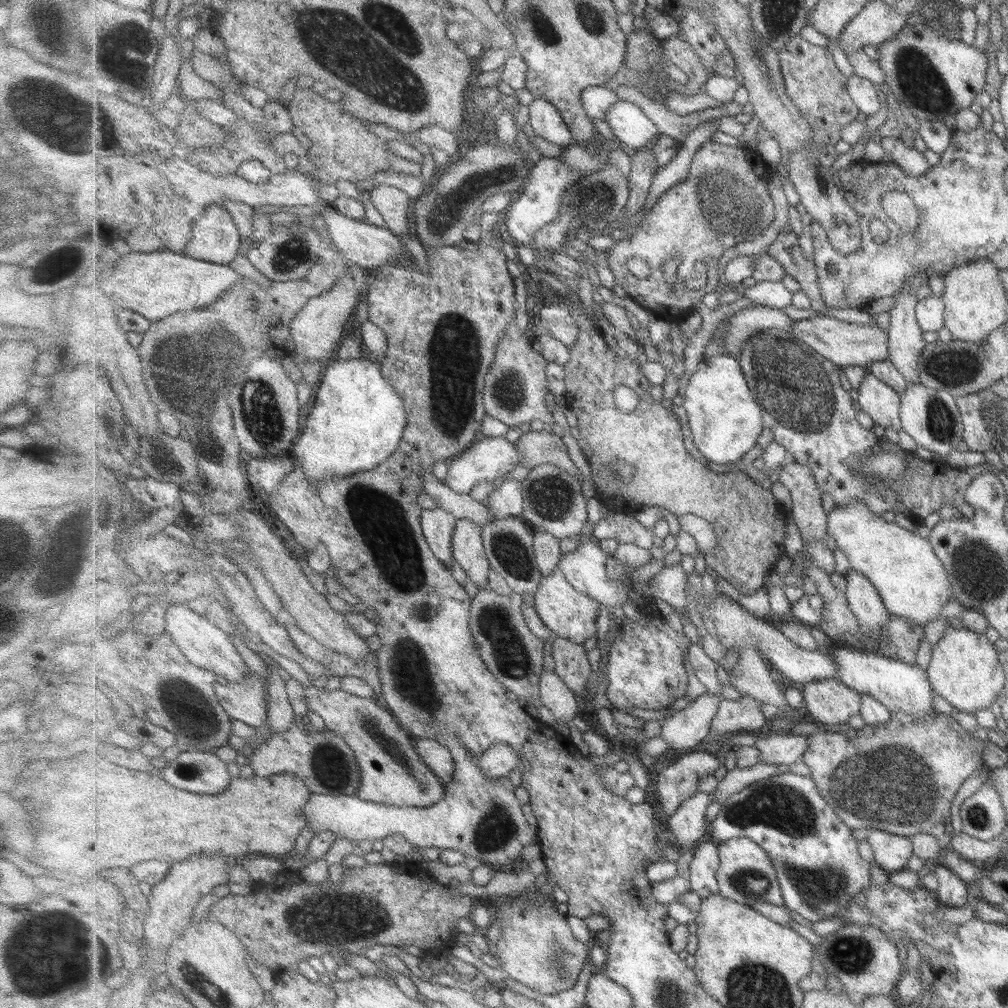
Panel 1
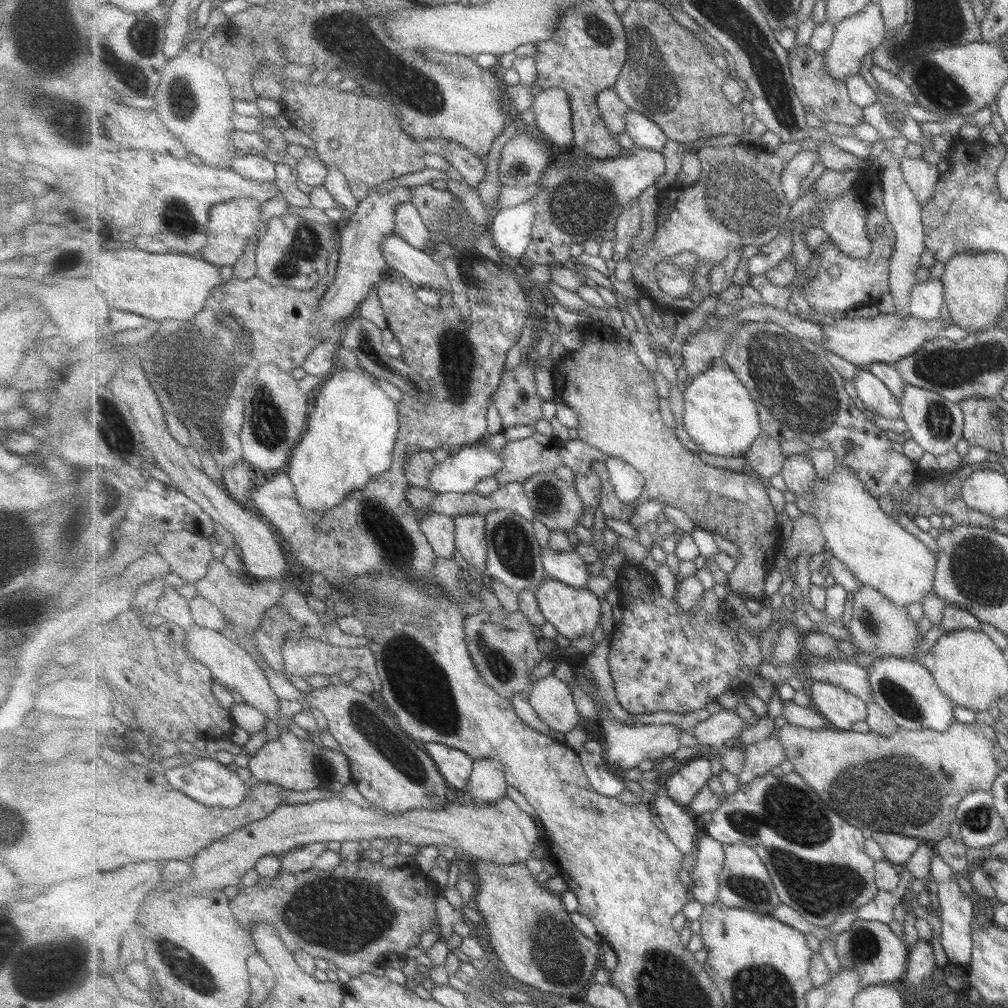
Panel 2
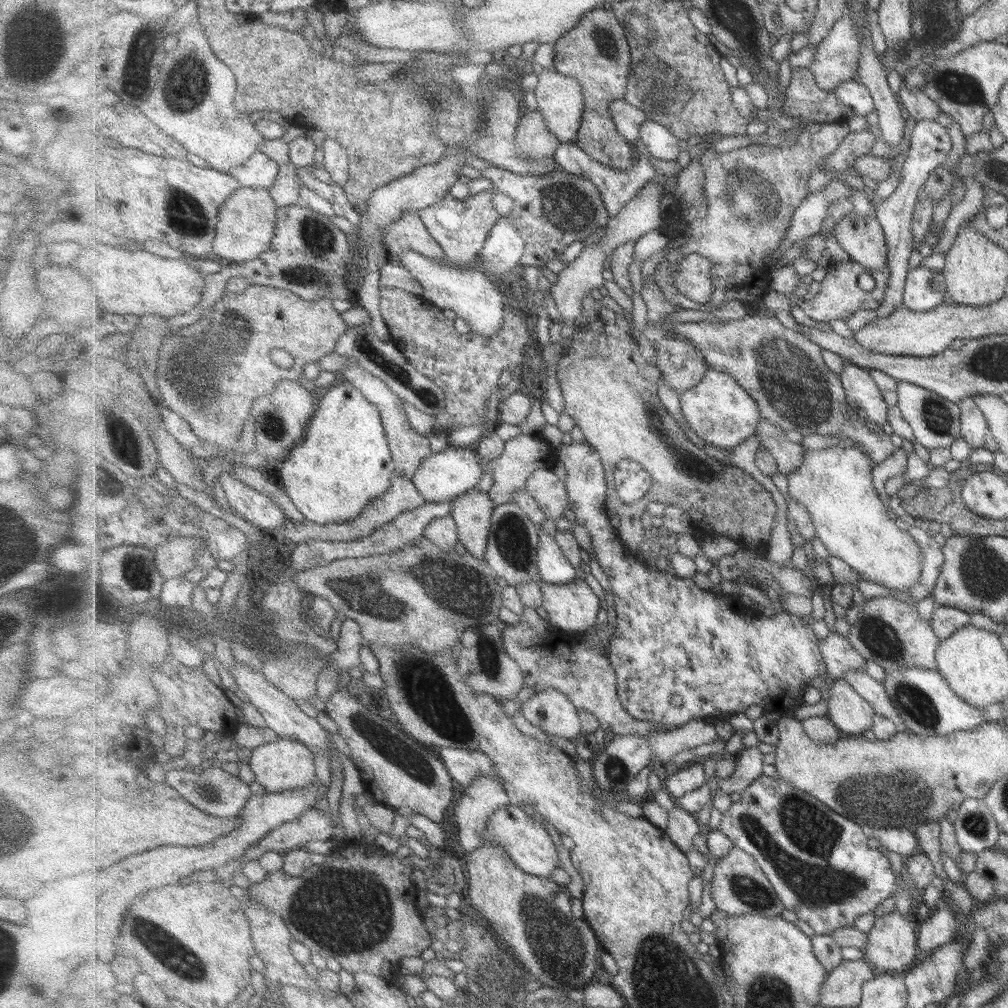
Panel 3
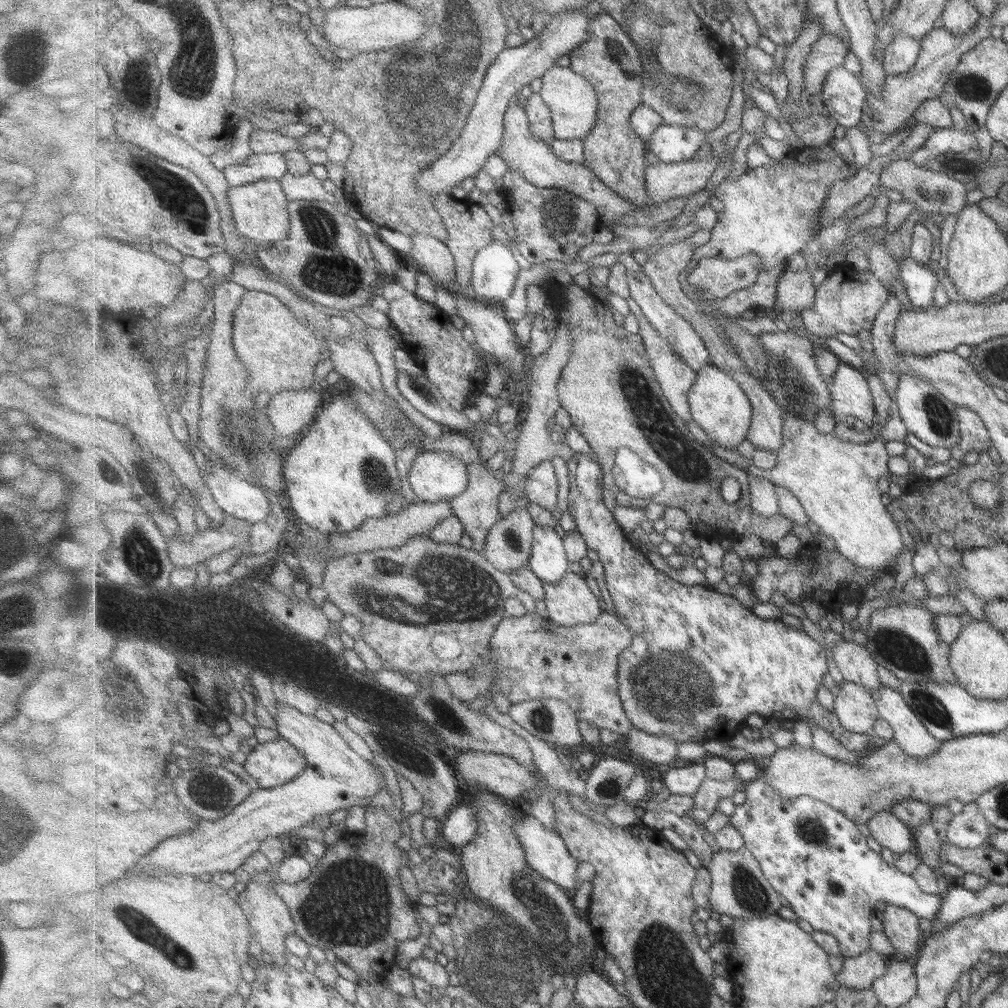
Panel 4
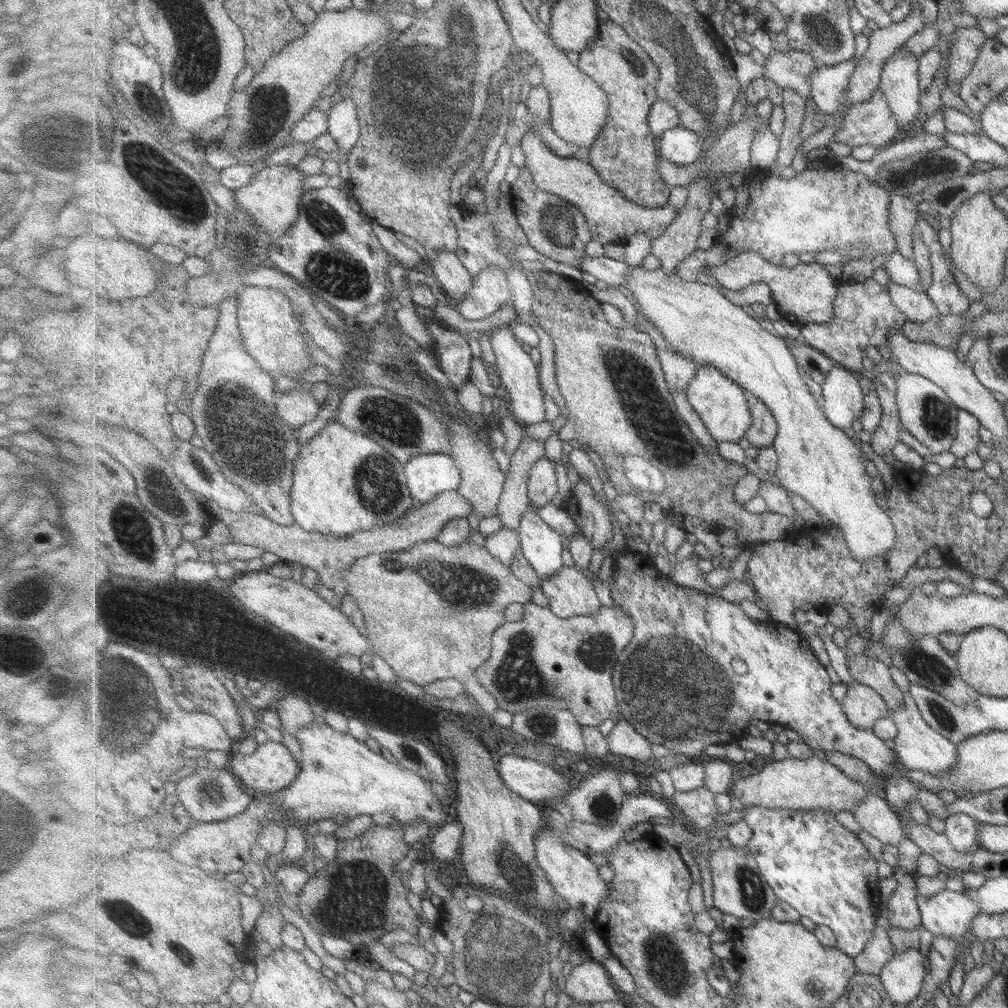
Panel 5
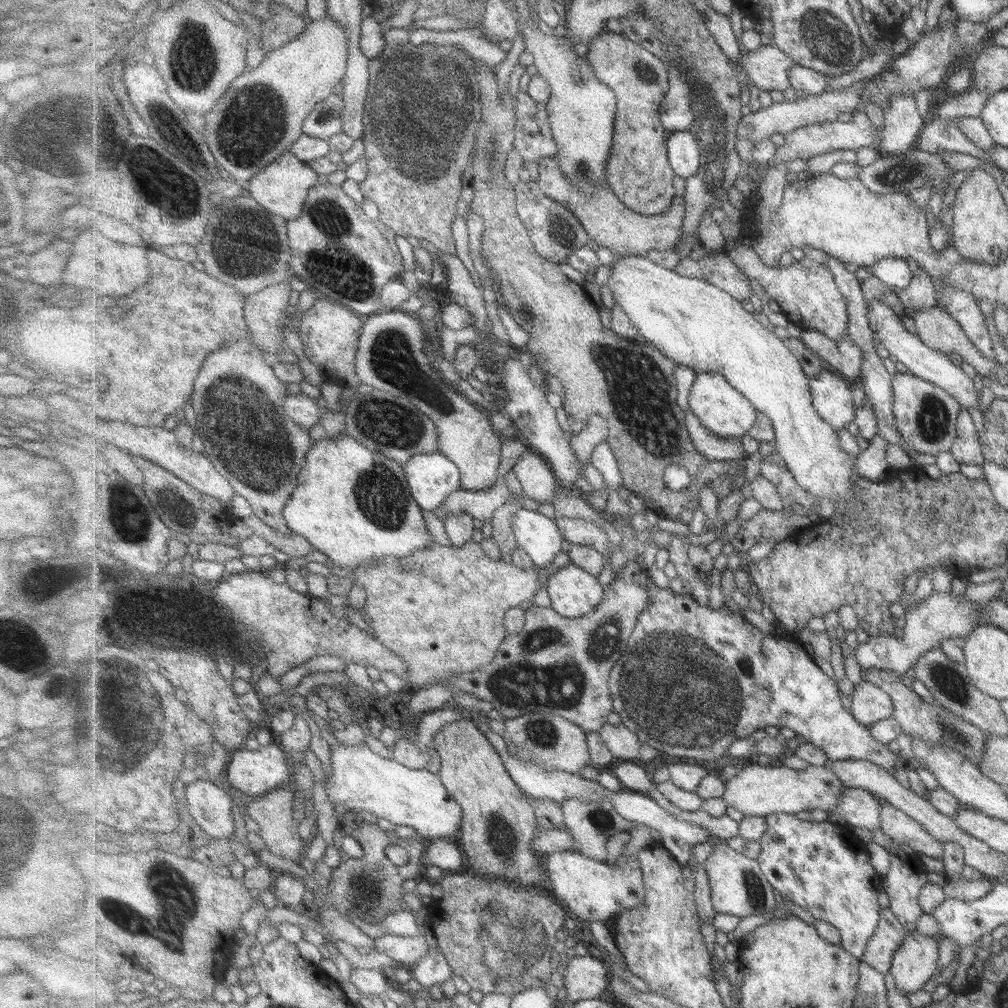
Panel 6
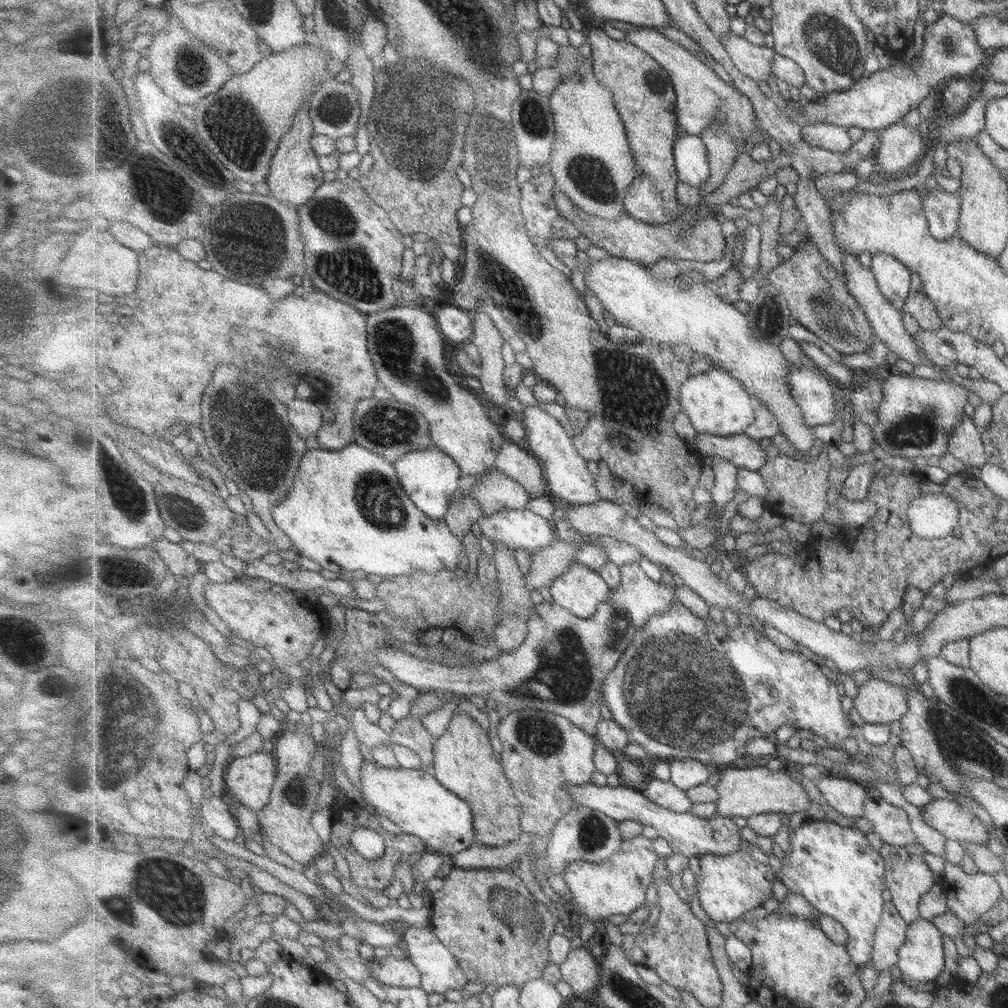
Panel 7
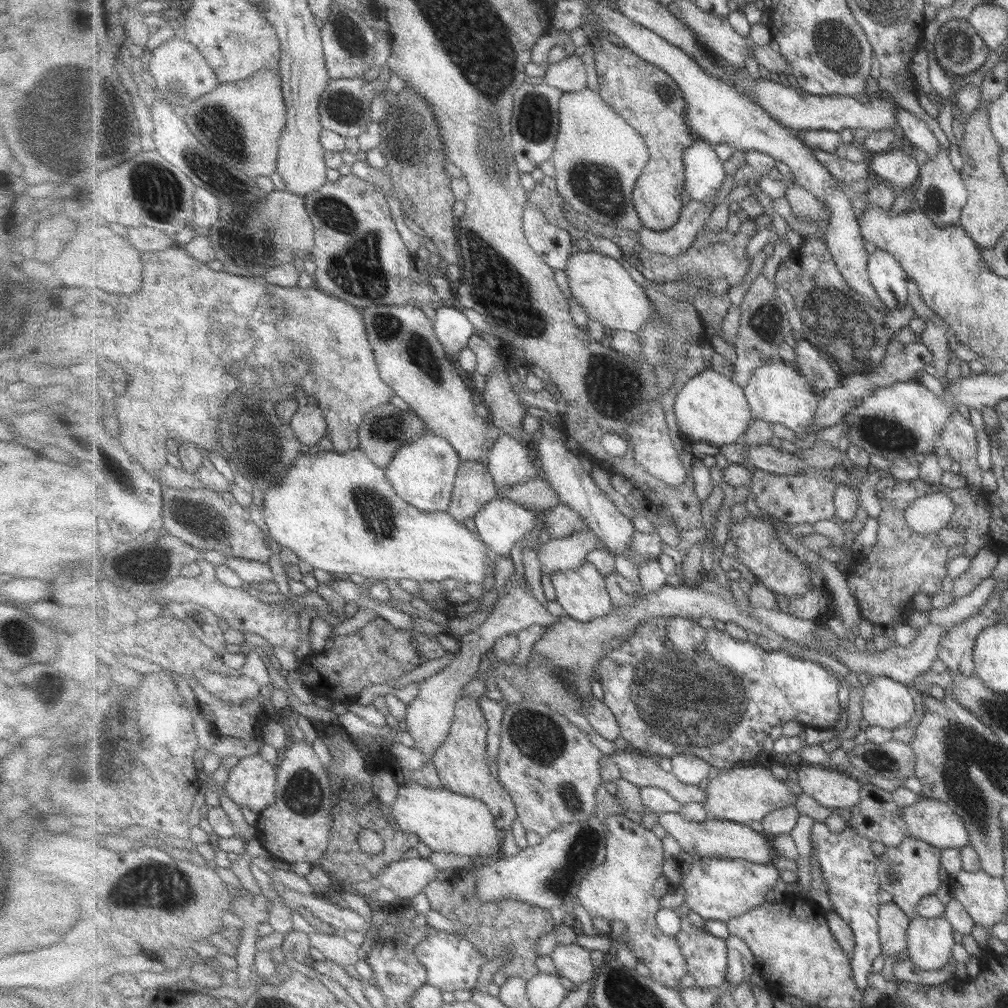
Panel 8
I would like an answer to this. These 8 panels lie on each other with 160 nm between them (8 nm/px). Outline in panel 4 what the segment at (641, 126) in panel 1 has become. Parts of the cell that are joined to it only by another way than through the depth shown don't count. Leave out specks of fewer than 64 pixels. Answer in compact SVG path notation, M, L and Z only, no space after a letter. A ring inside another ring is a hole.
M662 124L647 148L663 163L690 161L708 143L707 134L709 131Z

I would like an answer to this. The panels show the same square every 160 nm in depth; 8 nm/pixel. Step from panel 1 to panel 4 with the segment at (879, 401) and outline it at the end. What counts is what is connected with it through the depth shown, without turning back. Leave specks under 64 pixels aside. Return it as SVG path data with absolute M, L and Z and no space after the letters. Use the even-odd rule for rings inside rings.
M841 363L830 384L831 410L838 422L855 417L868 427L875 423L877 406L870 389L869 375L863 369Z

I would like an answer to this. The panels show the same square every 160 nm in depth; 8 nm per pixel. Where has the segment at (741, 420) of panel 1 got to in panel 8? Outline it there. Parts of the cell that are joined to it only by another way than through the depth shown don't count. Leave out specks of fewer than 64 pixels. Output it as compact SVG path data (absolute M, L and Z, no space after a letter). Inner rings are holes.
M711 368L692 378L679 390L674 406L679 429L692 442L707 442L720 447L741 443L754 415L744 388L734 379Z

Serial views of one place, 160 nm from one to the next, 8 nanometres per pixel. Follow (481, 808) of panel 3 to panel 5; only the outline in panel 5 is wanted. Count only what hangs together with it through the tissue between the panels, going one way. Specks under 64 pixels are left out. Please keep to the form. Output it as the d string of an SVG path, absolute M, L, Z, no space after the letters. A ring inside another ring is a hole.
M459 821L446 823L445 826L432 832L430 841L425 844L429 846L432 856L450 866L460 852L463 831Z

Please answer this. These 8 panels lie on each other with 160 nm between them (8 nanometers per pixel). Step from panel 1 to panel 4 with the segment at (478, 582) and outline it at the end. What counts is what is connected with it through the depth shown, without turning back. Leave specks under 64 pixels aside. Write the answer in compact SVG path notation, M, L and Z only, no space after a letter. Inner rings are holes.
M479 459L474 463L468 464L468 466L470 484L458 497L452 498L450 503L452 504L454 515L463 522L464 530L473 538L475 550L481 553L485 548L487 535L502 517L500 497L507 488L505 482L495 476L495 471L491 472L487 468L484 459Z

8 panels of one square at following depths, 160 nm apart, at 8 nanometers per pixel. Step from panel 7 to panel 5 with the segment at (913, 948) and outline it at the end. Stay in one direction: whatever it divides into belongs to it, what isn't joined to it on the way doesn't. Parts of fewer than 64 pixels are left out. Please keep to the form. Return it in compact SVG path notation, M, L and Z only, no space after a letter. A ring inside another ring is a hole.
M919 949L896 952L880 974L894 1004L911 1003L919 996L929 967L929 958Z

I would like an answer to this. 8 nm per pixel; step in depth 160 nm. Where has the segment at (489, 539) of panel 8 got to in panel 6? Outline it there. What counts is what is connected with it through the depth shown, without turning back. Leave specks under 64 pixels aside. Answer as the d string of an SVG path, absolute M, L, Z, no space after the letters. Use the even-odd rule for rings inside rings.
M519 509L512 523L518 548L523 549L538 567L552 568L557 554L567 549L555 518L551 520L538 511Z

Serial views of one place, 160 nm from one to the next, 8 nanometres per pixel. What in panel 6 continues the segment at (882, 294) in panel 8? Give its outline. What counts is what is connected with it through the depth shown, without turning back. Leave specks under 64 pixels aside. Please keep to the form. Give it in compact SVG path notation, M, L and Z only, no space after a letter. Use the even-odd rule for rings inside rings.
M884 258L872 266L873 275L881 280L889 289L901 292L907 289L914 278L909 264L902 258Z

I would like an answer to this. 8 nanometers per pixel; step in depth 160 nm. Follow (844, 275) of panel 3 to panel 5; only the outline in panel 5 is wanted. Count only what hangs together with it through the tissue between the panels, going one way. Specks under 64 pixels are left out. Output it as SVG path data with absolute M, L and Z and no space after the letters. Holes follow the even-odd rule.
M872 279L865 282L843 282L834 305L836 316L827 324L810 322L800 328L800 341L831 357L837 366L866 374L863 360L867 356L867 348L887 346L890 334L902 330L908 321L906 314L895 306L888 290Z

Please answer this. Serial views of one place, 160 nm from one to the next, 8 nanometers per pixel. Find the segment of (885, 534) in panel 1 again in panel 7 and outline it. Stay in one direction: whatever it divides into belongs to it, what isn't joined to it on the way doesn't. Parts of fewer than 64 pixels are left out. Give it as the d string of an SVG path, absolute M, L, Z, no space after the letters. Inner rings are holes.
M607 253L601 260L590 260L590 264L582 268L587 271L584 281L587 289L602 303L604 310L613 316L616 323L637 330L644 336L644 340L658 341L675 345L679 349L690 346L697 354L708 356L715 362L717 368L727 371L733 378L739 379L754 394L757 402L775 414L781 426L781 435L793 444L798 452L808 452L817 441L813 435L813 427L807 427L803 418L801 406L795 402L794 394L790 392L790 361L783 354L781 347L758 338L750 329L750 319L747 313L737 310L733 303L723 300L713 288L701 281L690 284L681 283L680 278L659 279L651 267L642 263L633 262L631 259L619 258Z

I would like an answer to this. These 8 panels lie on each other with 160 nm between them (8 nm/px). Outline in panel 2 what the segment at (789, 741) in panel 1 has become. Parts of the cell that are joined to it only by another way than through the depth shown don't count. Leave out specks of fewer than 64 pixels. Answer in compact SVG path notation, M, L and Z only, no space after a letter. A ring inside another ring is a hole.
M783 714L775 718L775 729L770 737L764 741L746 745L745 748L745 768L738 775L738 784L748 785L758 777L763 777L769 773L769 770L779 766L787 760L781 741L778 739L779 729L787 723Z

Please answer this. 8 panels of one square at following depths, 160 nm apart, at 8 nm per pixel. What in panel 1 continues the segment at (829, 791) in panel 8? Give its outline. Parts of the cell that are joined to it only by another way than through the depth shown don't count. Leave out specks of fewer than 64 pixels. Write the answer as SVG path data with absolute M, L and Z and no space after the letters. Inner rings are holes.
M867 829L867 837L874 852L874 862L889 872L903 871L914 854L910 837L891 834L885 830Z

